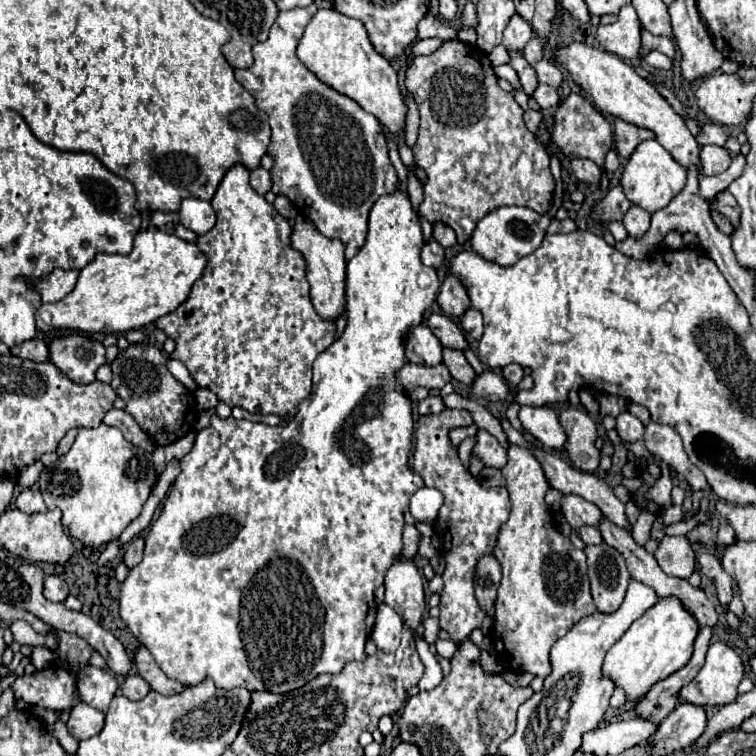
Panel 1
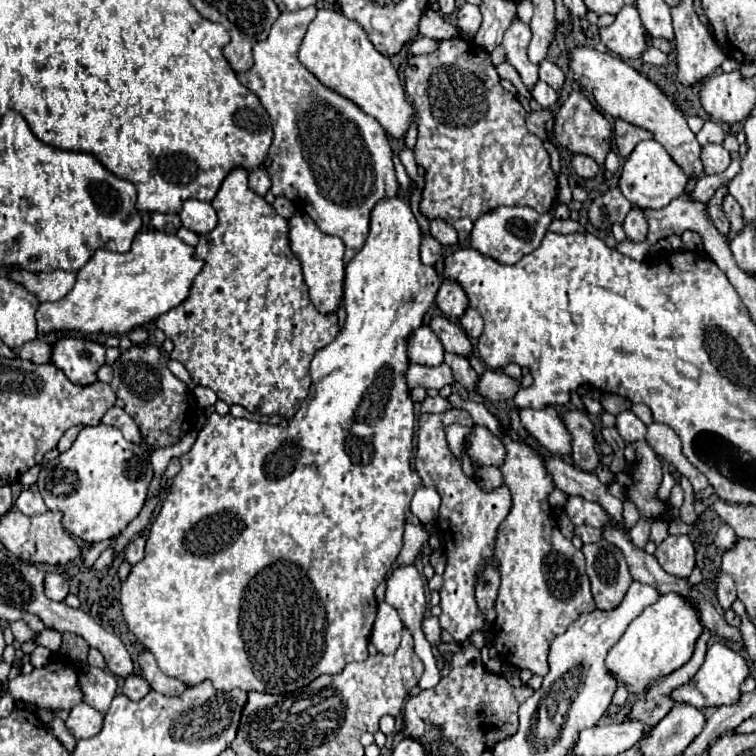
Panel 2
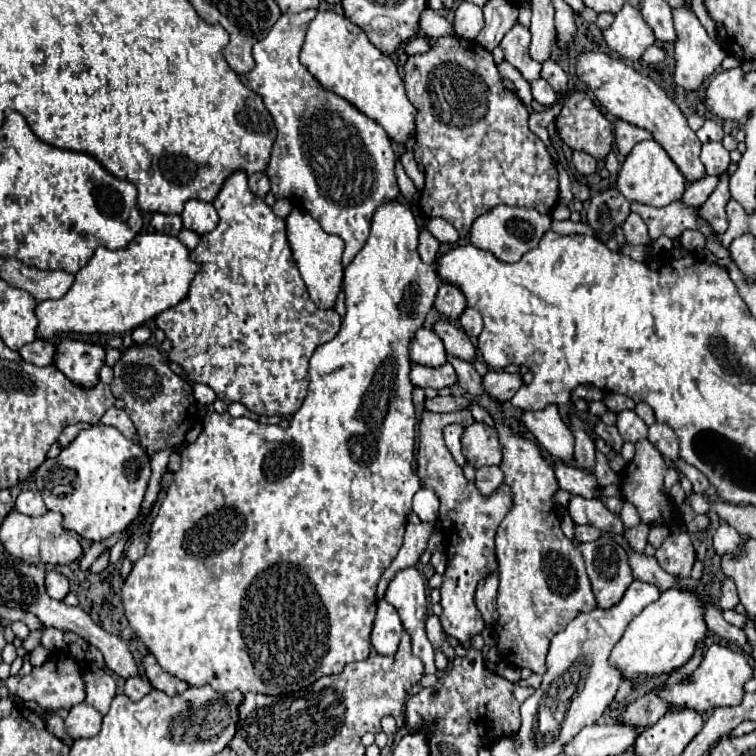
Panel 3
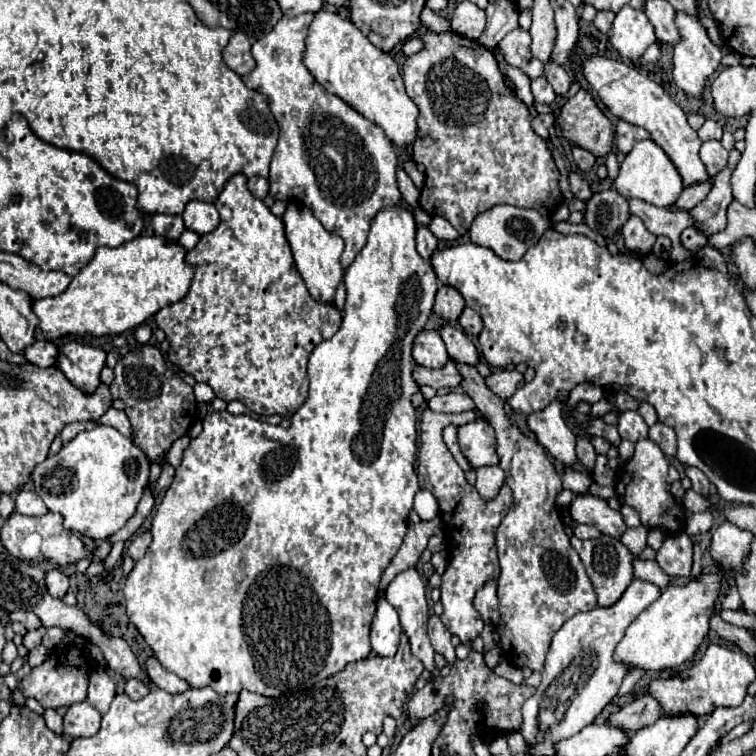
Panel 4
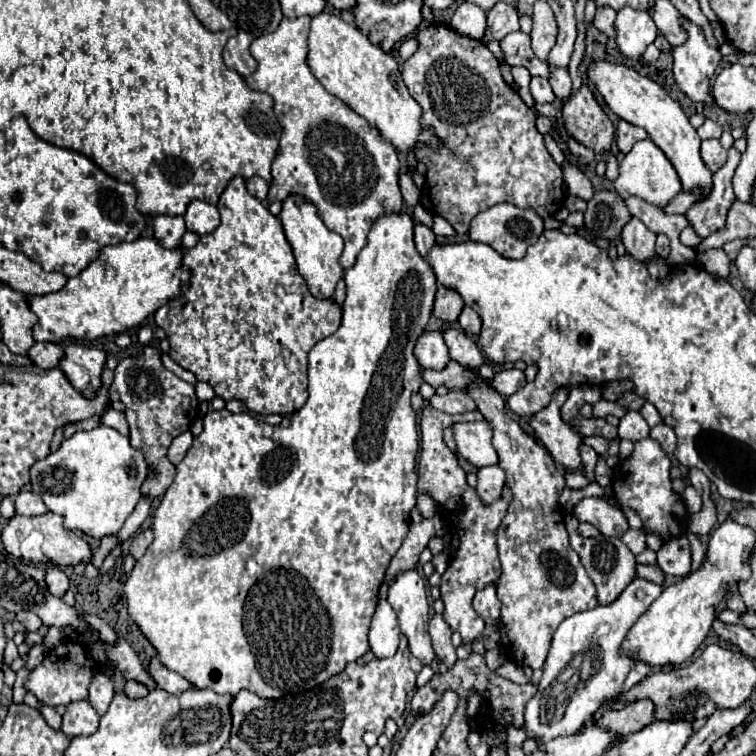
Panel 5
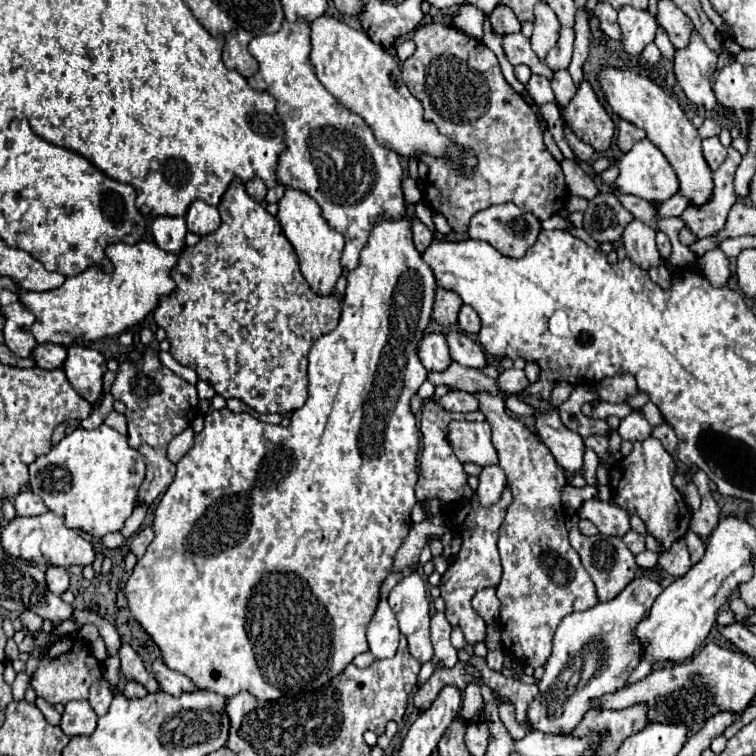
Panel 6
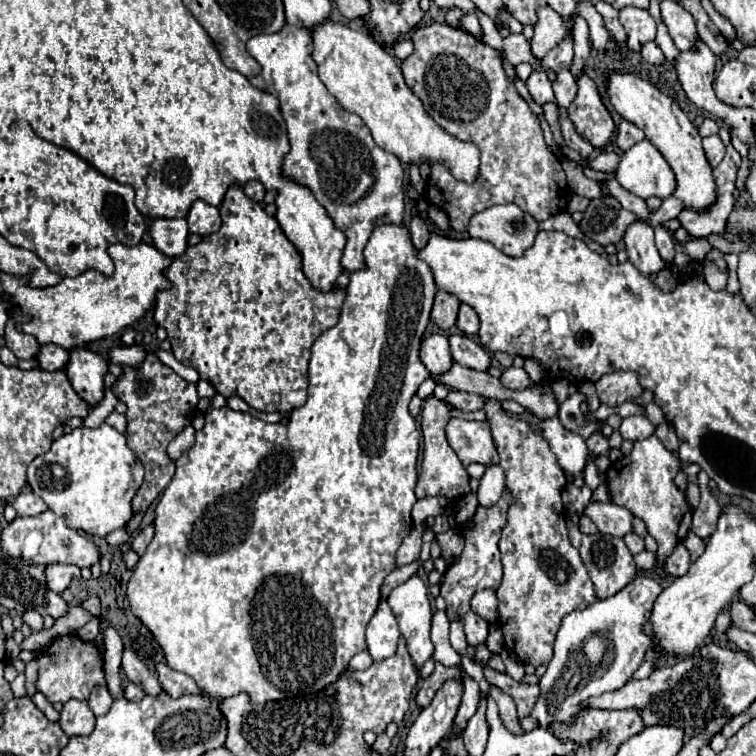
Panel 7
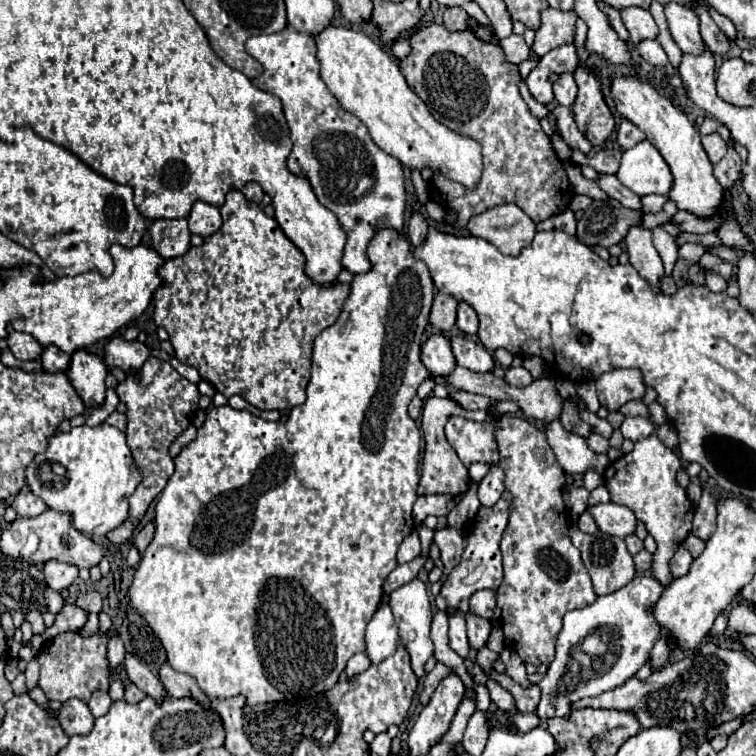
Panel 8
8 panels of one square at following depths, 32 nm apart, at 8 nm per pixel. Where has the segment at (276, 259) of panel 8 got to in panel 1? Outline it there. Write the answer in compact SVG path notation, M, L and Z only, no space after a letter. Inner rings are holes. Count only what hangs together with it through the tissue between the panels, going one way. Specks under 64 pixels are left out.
M236 164L224 176L216 196L212 198L212 208L216 210L218 222L210 232L198 236L198 248L208 260L208 264L204 268L204 274L194 282L190 298L186 302L182 302L174 312L158 318L156 326L160 330L164 330L166 336L170 336L176 342L176 348L170 354L170 358L180 360L188 368L188 372L192 374L196 384L202 386L202 388L210 388L218 396L218 400L226 402L228 406L240 406L240 408L244 408L244 410L248 410L252 414L278 414L282 418L292 418L298 412L300 402L310 394L310 388L312 388L312 360L320 352L324 352L324 348L328 348L328 344L332 344L334 334L336 334L336 322L334 320L324 320L322 316L316 314L316 310L314 310L314 306L312 306L312 302L308 298L308 280L304 276L300 276L300 252L296 252L292 248L292 242L290 242L292 226L290 226L290 222L286 218L282 218L276 212L276 208L272 204L268 204L260 194L252 192L252 188L248 186L248 174L250 174L248 168L244 168L242 164Z

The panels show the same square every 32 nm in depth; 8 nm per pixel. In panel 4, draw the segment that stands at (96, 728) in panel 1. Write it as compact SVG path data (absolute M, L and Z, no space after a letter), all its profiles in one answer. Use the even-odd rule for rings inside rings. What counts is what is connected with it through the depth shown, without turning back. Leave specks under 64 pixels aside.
M86 700L76 702L68 708L64 716L64 734L68 738L80 738L80 736L94 736L100 730L100 712L92 708Z

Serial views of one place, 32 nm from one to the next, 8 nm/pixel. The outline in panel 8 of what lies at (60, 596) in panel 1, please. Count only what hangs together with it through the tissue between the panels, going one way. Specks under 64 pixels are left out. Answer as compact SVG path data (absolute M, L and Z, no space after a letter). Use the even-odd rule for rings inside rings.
M48 560L44 564L44 578L46 578L46 584L56 590L56 592L62 592L66 590L74 578L78 576L79 569L72 564L62 564L58 560Z

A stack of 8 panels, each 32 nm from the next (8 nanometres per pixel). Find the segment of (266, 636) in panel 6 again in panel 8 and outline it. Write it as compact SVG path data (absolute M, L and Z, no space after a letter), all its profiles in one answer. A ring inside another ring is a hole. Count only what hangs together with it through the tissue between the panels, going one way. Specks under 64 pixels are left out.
M378 230L368 246L368 258L372 262L372 270L368 274L354 276L352 292L344 304L342 314L314 340L312 376L306 386L306 402L292 408L288 414L288 422L284 424L268 422L248 410L234 410L228 404L218 408L212 406L204 424L198 428L196 440L184 446L174 458L174 474L168 478L168 484L156 504L156 534L146 552L142 554L128 596L136 612L150 624L150 628L156 632L162 646L166 648L168 664L176 672L194 676L198 680L198 686L212 702L242 694L246 698L246 706L256 706L266 702L290 700L312 692L322 694L330 690L344 672L348 658L366 648L364 630L382 600L382 584L398 564L398 546L402 544L404 536L414 530L412 504L418 498L416 490L420 482L420 432L416 428L416 422L408 416L408 404L414 398L416 388L430 378L430 372L420 362L420 344L434 300L434 284L426 264L412 256L412 246L404 238L404 234L392 230Z

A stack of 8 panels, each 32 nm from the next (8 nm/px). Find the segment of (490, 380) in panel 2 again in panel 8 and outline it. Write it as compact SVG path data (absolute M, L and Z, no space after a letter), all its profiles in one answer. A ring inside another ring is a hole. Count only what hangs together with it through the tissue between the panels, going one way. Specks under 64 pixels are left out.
M520 366L520 368L508 368L504 380L508 380L508 384L518 386L518 388L524 388L524 386L528 386L528 384L534 382L532 374L524 366Z

